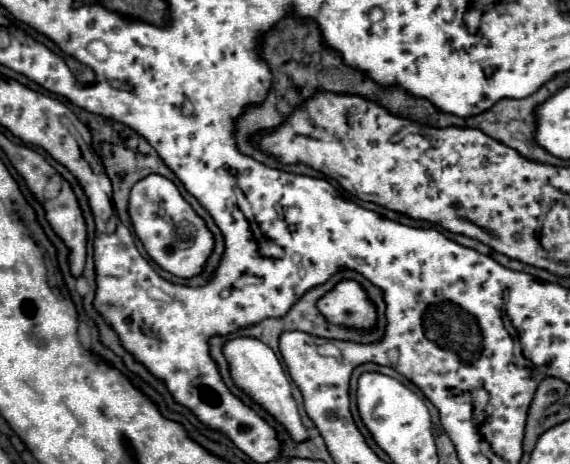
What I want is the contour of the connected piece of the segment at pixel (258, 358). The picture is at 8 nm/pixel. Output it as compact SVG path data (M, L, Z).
M236 338L228 340L224 346L224 356L230 362L230 370L236 376L236 384L248 392L248 396L258 402L266 412L270 412L278 422L284 424L284 428L290 432L290 436L298 442L306 440L306 430L300 422L300 414L296 408L296 402L290 392L290 382L276 358L276 354L260 340L256 338Z

